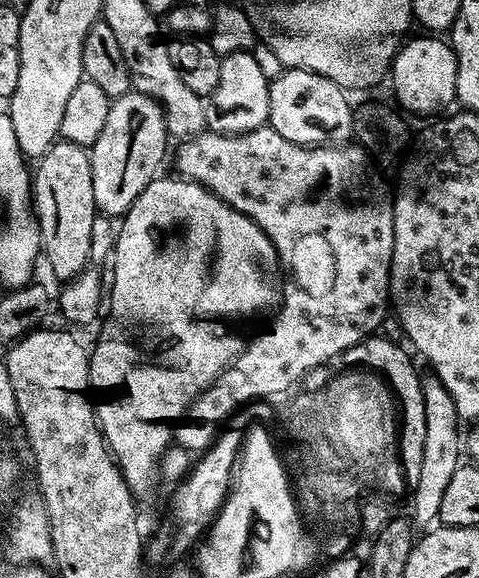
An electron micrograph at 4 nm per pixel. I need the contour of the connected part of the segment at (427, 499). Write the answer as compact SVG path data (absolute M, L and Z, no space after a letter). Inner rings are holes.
M429 376L424 379L421 383L423 388L423 412L427 416L427 437L423 440L423 444L419 447L419 454L421 454L421 463L417 466L417 483L412 483L411 492L413 488L413 514L411 513L411 522L414 527L425 526L428 527L430 524L436 523L438 521L437 513L439 512L439 503L443 501L443 492L447 488L448 482L451 480L451 476L455 476L457 467L462 465L463 462L463 419L461 419L457 414L457 409L455 408L455 400L451 400L451 392L447 392L447 388L443 388L441 381L435 376Z

